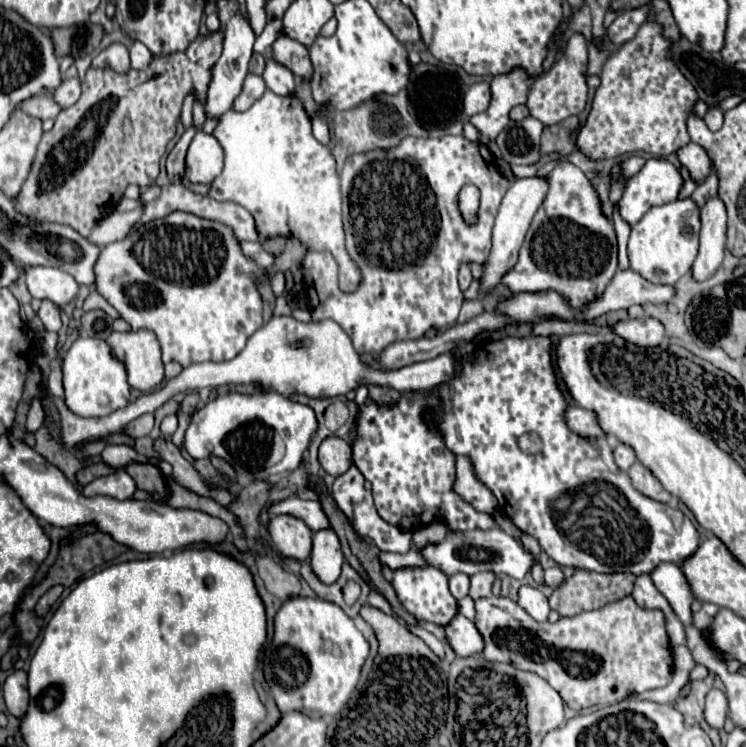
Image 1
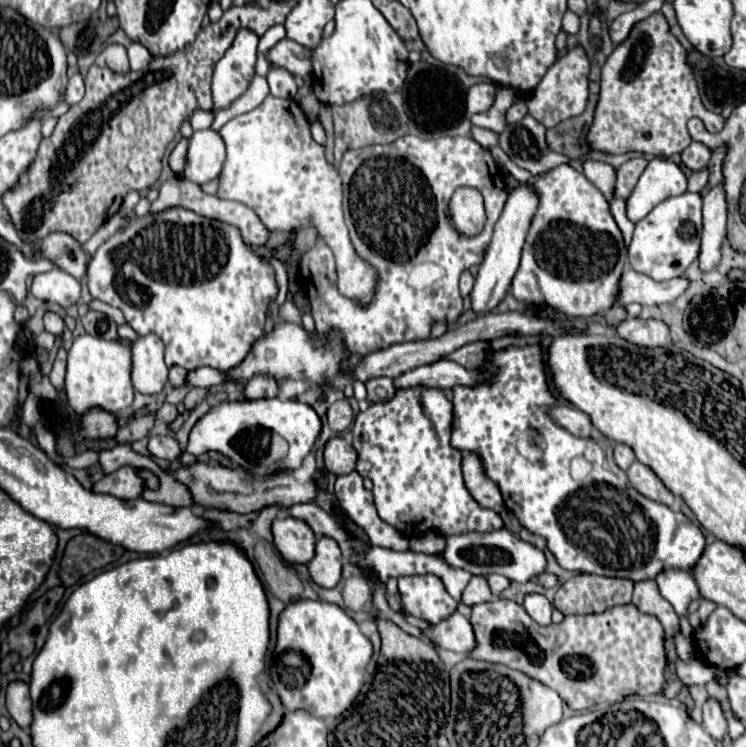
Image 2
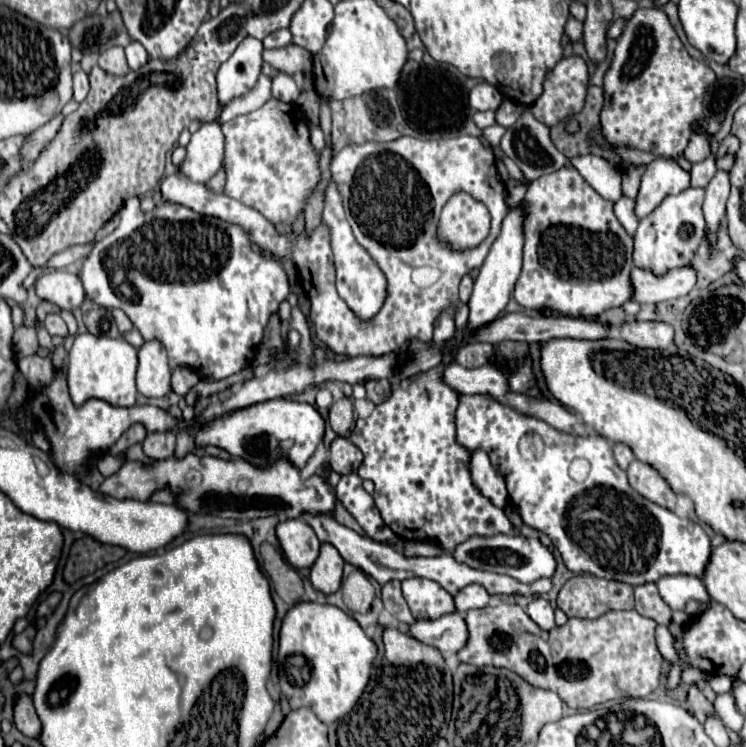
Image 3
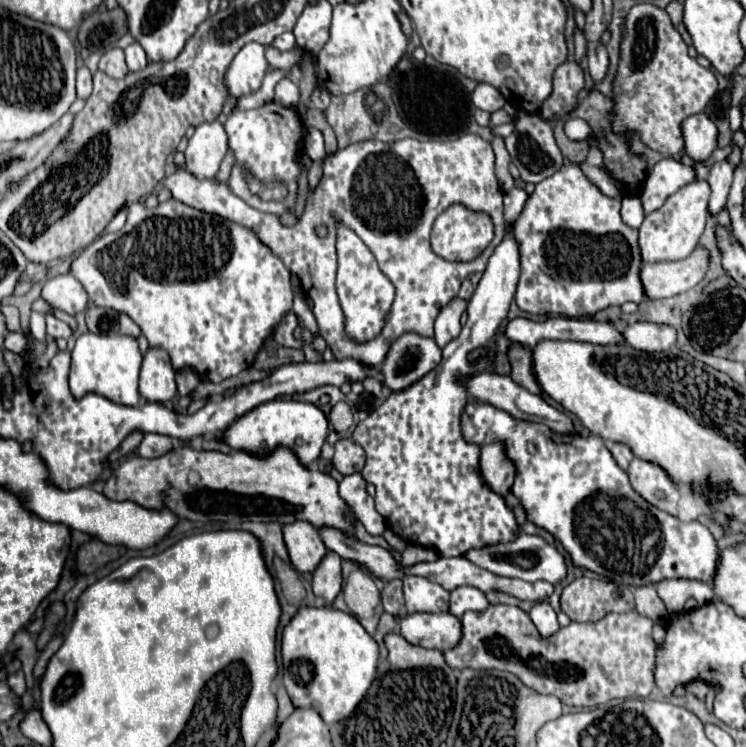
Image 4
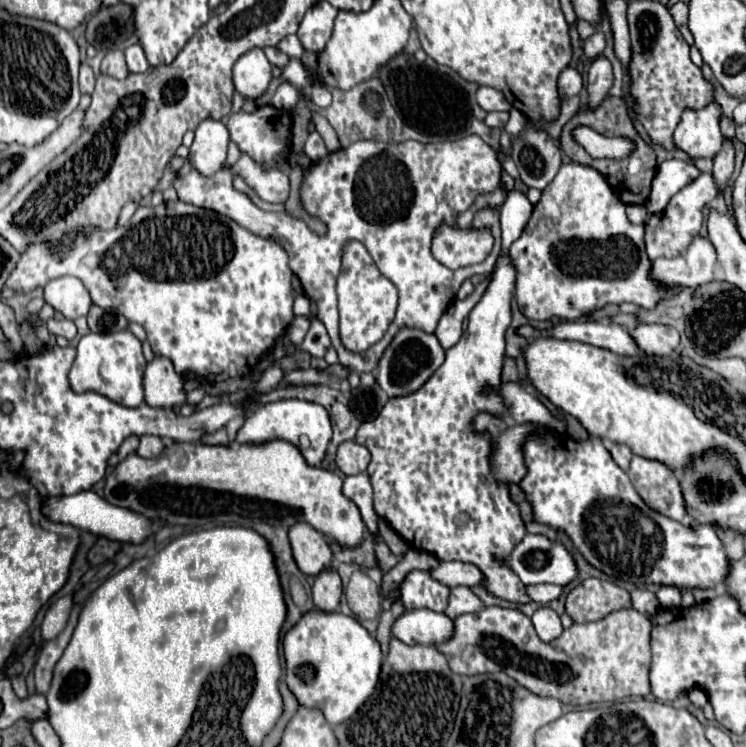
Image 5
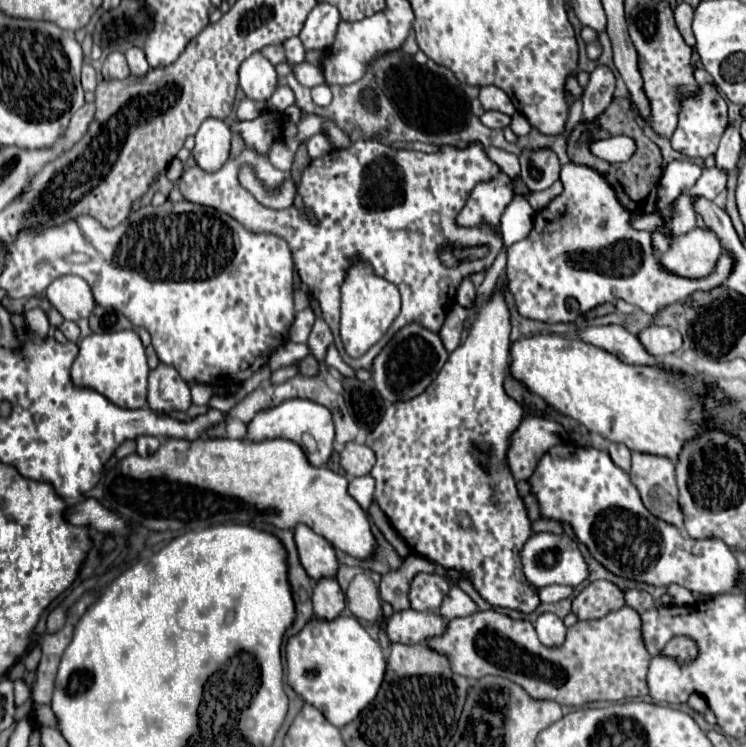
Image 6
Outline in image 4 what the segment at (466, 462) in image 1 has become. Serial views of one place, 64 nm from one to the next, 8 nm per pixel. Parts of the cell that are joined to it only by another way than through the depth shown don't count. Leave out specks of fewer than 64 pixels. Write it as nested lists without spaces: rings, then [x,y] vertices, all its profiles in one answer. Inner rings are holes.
[[[492,442],[482,446],[480,468],[484,468],[484,480],[488,480],[490,488],[496,488],[502,496],[510,490],[516,478],[516,466],[506,454],[504,442]]]

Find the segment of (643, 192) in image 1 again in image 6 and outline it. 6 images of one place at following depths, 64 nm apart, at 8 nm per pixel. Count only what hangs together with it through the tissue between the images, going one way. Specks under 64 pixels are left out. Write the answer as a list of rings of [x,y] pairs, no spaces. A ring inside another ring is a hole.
[[[676,160],[664,166],[664,176],[658,184],[658,210],[672,204],[680,192],[692,188],[700,178],[702,168],[690,160]]]

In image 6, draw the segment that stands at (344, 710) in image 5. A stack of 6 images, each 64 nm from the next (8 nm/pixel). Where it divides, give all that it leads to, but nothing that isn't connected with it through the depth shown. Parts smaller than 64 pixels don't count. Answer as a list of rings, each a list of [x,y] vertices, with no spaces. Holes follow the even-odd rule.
[[[338,616],[330,622],[310,620],[302,632],[288,640],[286,664],[288,684],[304,702],[320,708],[336,728],[350,724],[376,698],[386,674],[386,660],[380,644],[356,618],[346,616]]]

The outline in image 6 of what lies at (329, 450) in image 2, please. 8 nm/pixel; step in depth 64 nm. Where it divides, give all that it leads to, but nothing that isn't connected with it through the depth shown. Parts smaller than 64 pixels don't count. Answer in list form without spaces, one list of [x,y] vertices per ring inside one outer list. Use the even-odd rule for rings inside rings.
[[[348,442],[340,454],[340,464],[346,470],[348,478],[364,476],[364,474],[370,474],[372,466],[376,464],[376,454],[372,452],[372,448],[364,444]]]

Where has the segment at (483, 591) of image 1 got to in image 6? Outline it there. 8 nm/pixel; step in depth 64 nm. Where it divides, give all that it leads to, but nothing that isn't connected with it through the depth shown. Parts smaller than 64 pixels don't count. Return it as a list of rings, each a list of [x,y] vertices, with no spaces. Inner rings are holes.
[[[452,586],[450,592],[446,594],[442,606],[438,608],[438,614],[446,620],[452,620],[452,618],[460,618],[460,616],[470,616],[476,610],[478,608],[472,602],[472,598],[468,594],[464,594],[458,586]]]

